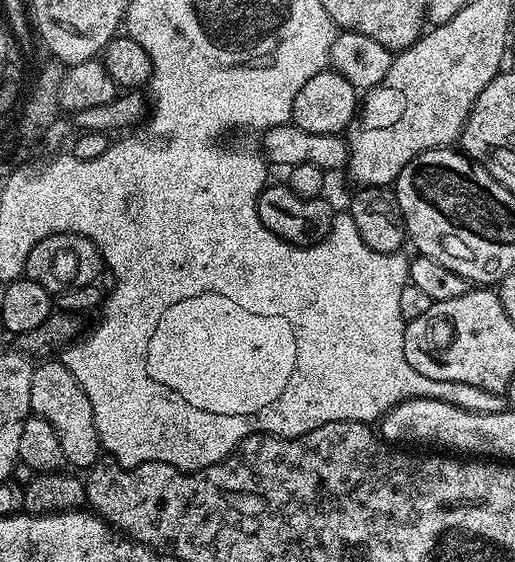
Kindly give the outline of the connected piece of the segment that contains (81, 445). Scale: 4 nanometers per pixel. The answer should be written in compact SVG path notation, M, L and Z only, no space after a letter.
M53 358L46 364L38 363L34 367L31 378L31 412L55 426L55 434L59 434L65 459L70 465L74 464L74 469L88 470L102 459L100 456L103 456L103 449L95 430L95 414L91 414L91 402L87 402L83 386L75 382L75 374L71 374L71 370L67 370L60 359Z

